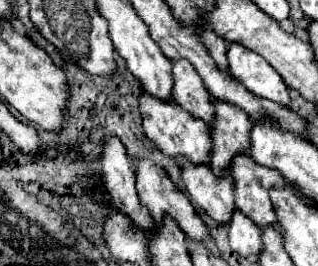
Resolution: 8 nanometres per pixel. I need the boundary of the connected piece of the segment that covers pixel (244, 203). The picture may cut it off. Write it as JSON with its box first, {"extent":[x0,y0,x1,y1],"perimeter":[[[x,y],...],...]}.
{"extent":[230,155,284,227],"perimeter":[[[236,155],[230,163],[232,179],[234,179],[234,197],[236,207],[250,217],[256,225],[264,227],[276,221],[268,189],[270,187],[282,187],[284,177],[270,167],[258,165],[248,155]]]}

